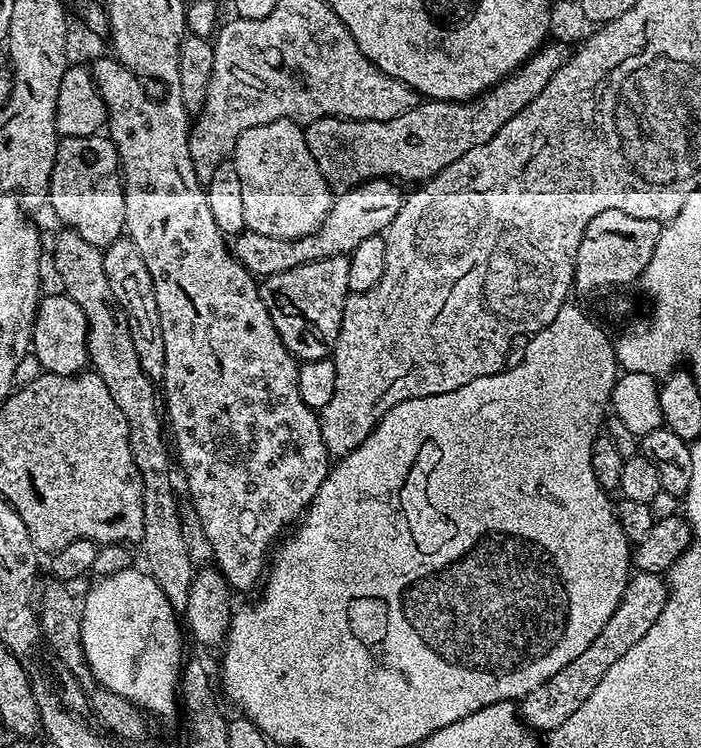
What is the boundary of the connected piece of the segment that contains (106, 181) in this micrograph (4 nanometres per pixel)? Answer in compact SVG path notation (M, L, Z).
M107 135L66 136L57 143L54 170L46 199L65 228L72 228L90 246L101 250L125 235L126 198L120 174L120 159Z

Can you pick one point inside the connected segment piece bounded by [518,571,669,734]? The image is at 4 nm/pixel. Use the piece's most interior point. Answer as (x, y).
(546, 707)

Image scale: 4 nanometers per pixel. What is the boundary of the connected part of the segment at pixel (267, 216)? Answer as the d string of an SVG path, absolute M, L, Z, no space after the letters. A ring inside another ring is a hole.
M275 120L262 126L250 126L250 130L238 138L234 163L242 182L242 218L247 231L266 234L270 238L297 240L317 232L324 225L326 214L332 209L334 193L326 178L322 178L322 170L318 170L318 162L314 162L310 146L306 146L301 125L293 120Z

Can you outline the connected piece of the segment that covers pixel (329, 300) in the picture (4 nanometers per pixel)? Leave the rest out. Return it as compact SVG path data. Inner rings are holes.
M331 256L314 262L306 262L302 266L294 266L294 270L286 270L282 274L265 276L259 281L260 297L290 354L297 361L327 360L332 355L332 347L336 345L338 330L342 326L342 310L349 298L350 262L348 256Z

